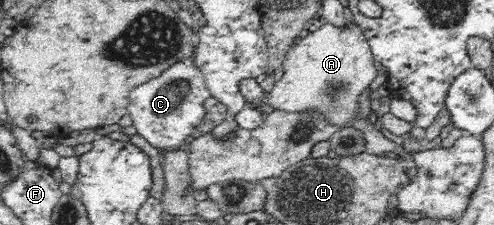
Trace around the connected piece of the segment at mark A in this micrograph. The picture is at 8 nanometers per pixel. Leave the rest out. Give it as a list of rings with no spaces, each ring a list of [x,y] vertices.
[[[349,22],[345,27],[335,27],[333,23],[322,26],[315,24],[309,27],[294,47],[287,51],[282,63],[282,69],[277,81],[266,97],[267,105],[275,110],[289,113],[315,110],[327,114],[331,124],[350,125],[352,119],[358,115],[358,97],[365,93],[369,84],[377,77],[374,57],[363,30],[355,23]]]

